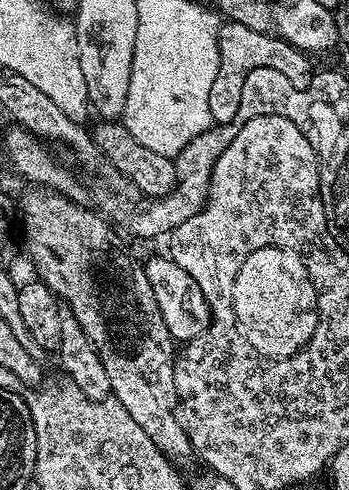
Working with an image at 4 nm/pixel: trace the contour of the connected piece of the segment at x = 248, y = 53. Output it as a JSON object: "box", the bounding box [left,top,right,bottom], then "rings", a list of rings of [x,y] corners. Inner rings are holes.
{"box":[210,20,314,125],"rings":[[[225,20],[220,27],[218,75],[214,75],[214,83],[210,86],[210,115],[213,122],[217,125],[230,123],[230,119],[234,119],[234,115],[238,115],[238,107],[242,99],[242,83],[246,83],[246,75],[250,75],[250,71],[254,71],[258,67],[270,67],[274,71],[282,71],[282,75],[286,75],[286,79],[290,79],[290,83],[294,83],[294,87],[305,89],[306,86],[311,85],[314,76],[314,68],[312,69],[312,65],[308,61],[311,61],[309,54],[280,40],[279,36],[273,35],[271,32],[259,33],[237,21]]]}

